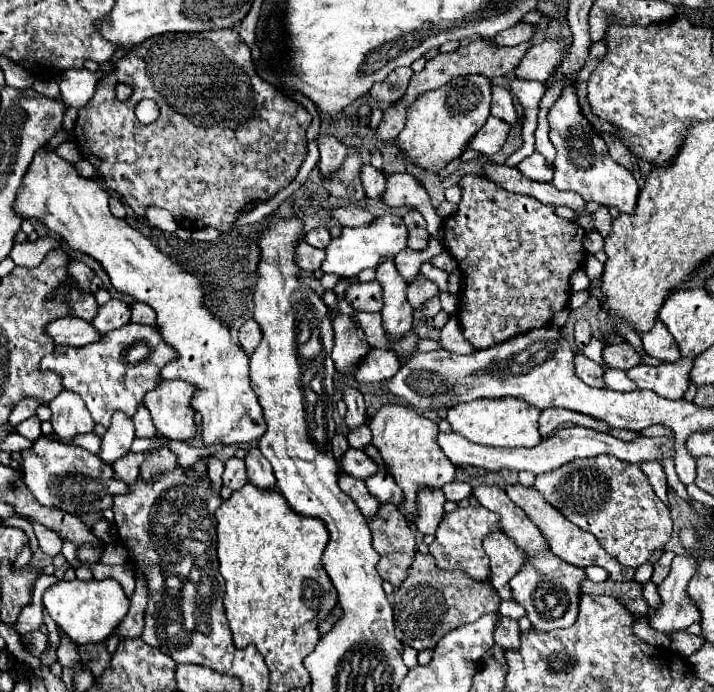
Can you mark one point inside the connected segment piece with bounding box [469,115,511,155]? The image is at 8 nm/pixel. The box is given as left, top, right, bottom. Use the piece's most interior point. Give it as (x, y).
(490, 139)

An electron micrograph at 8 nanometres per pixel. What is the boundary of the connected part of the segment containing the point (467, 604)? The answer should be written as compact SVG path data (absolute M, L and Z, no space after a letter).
M417 553L409 567L407 579L393 591L393 617L395 635L403 645L415 651L435 649L437 641L459 625L477 621L485 613L497 613L501 599L491 583L477 583L463 571L441 571L433 555Z

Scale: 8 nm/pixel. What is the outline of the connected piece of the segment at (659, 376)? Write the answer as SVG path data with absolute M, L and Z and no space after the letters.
M679 359L677 363L661 363L657 367L635 365L627 371L627 375L639 389L655 391L665 399L681 399L689 387L691 367L693 359Z

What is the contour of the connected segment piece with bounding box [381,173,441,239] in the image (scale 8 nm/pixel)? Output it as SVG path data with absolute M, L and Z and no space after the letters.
M401 173L389 175L387 183L385 183L385 193L381 195L381 201L391 209L403 207L403 205L415 205L419 209L419 213L425 217L427 231L431 233L431 237L439 239L441 219L437 217L435 209L431 207L427 191L415 181L415 177L401 175Z

